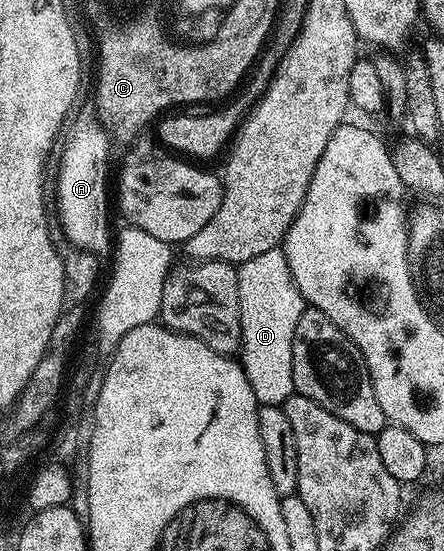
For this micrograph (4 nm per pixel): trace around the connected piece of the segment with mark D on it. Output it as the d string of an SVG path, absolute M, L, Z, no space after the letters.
M280 247L267 250L267 254L259 254L259 258L240 265L239 279L241 367L247 374L247 382L251 382L251 390L255 390L258 405L284 405L286 398L294 395L291 370L293 339L295 326L299 326L299 318L307 306L305 299L295 286L287 258Z

